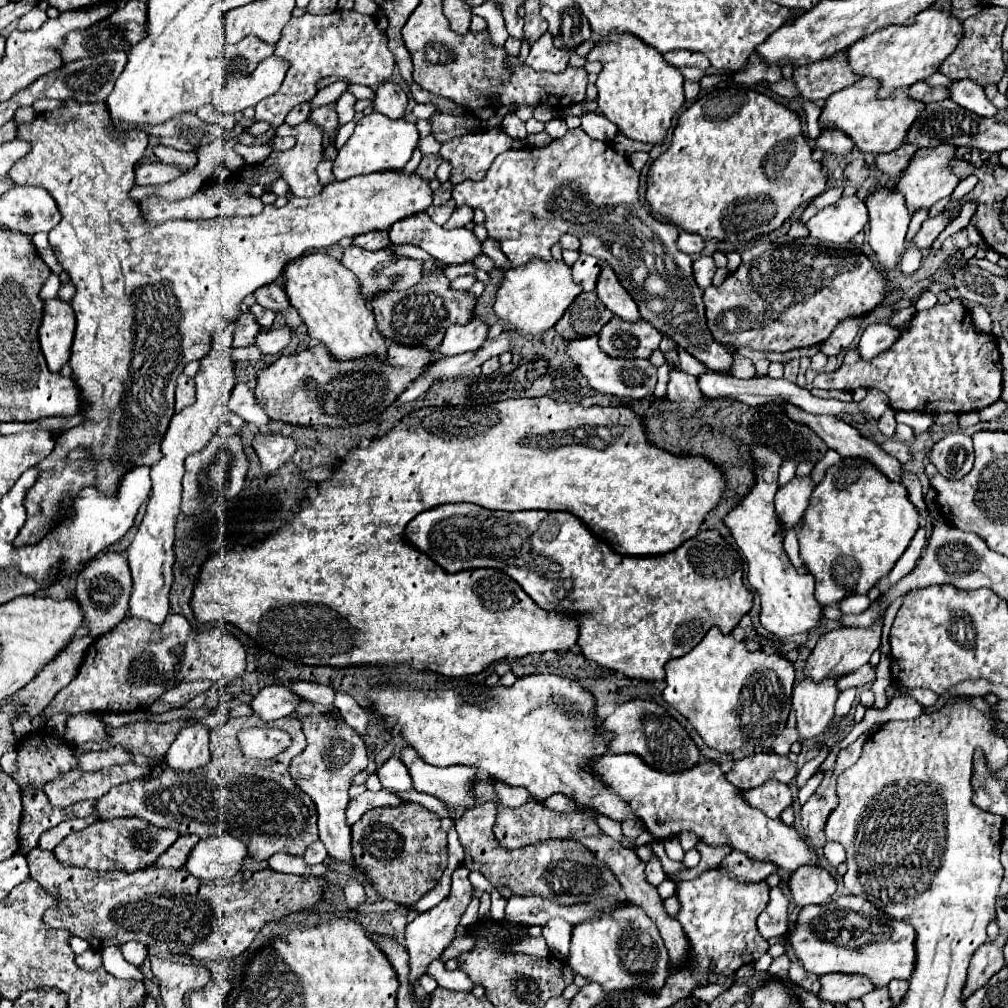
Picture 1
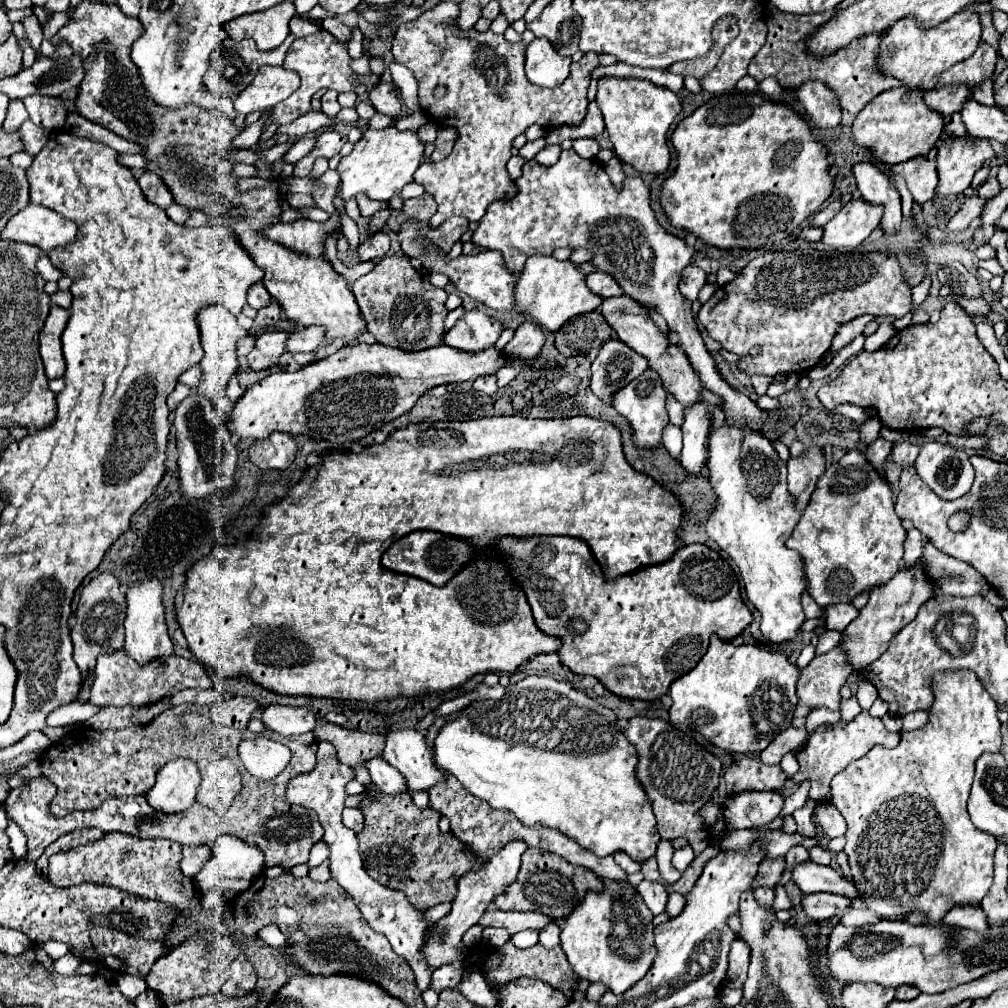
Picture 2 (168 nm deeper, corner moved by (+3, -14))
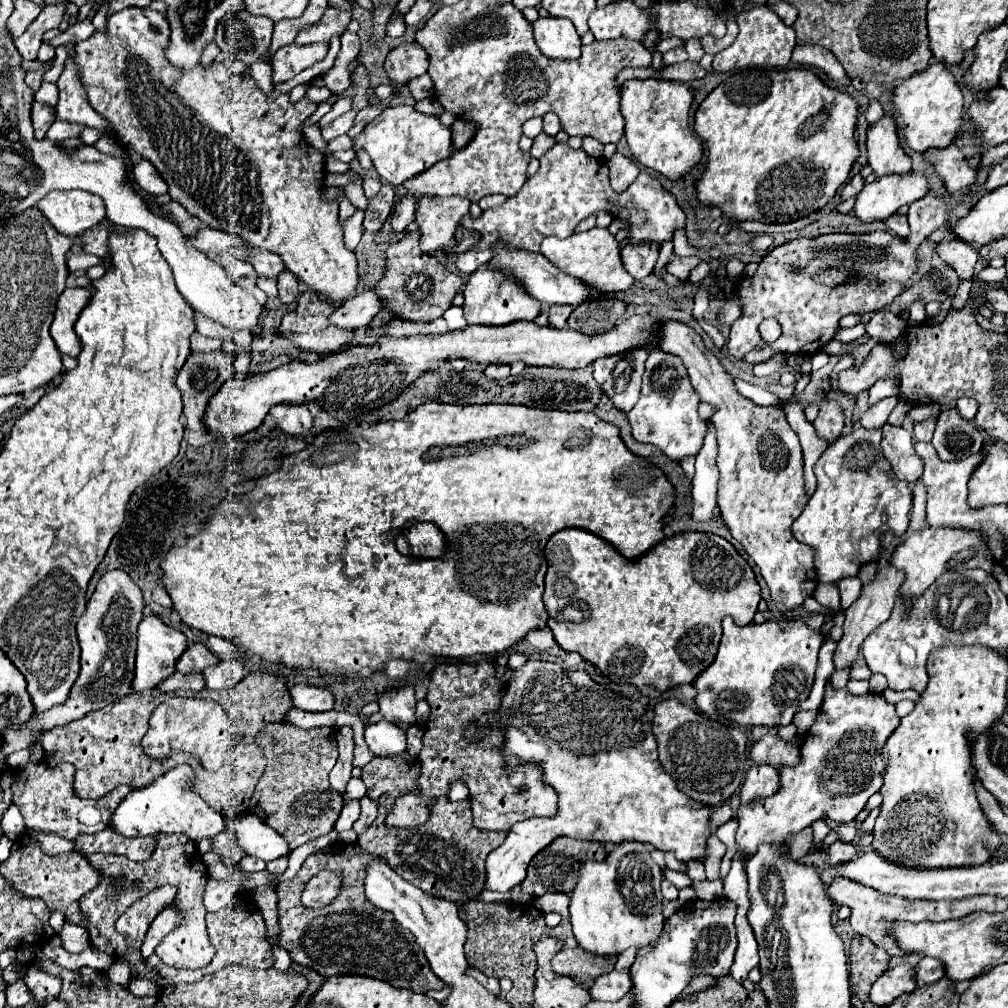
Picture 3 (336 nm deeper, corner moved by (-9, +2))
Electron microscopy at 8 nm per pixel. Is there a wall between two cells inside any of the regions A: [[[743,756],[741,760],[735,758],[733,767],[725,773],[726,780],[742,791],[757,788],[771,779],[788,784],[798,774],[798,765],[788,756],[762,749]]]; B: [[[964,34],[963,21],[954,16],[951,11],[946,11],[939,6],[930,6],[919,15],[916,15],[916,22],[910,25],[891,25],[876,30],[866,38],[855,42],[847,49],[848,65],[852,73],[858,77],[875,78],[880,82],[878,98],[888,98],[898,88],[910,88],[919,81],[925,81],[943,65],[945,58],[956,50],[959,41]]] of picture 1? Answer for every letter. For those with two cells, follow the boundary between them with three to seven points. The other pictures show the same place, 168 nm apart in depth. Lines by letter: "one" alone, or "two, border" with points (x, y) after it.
A: one
B: one

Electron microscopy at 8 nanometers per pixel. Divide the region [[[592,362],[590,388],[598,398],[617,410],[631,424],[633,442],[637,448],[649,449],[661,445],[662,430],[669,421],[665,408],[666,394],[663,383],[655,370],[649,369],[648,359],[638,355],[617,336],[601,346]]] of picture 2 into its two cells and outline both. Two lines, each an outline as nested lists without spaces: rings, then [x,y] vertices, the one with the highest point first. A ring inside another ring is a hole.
[[[617,336],[604,342],[599,351],[591,366],[590,388],[598,398],[611,403],[612,393],[647,371],[649,362]]]
[[[652,369],[644,371],[641,376],[617,389],[616,393],[612,393],[611,406],[631,424],[633,442],[637,448],[649,449],[661,445],[662,430],[669,421],[665,408],[666,399],[662,380]]]

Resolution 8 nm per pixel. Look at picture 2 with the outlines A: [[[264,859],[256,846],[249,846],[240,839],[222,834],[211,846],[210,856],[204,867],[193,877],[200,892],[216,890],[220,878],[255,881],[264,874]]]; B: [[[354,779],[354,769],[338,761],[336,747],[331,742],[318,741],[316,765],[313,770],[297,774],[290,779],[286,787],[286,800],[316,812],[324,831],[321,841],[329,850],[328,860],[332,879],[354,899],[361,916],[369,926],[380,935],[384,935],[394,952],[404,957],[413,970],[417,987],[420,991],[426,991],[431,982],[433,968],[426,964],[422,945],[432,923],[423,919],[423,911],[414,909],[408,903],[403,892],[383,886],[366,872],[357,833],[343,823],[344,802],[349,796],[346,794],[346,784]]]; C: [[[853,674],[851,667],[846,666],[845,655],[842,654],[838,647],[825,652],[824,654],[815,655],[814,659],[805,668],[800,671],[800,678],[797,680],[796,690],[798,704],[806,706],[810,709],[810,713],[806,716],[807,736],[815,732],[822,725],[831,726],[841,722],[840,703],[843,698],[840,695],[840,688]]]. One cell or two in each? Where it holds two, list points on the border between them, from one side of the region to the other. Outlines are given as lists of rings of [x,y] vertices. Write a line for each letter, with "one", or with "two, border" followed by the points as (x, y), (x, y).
A: one
B: one
C: two, border (811, 710), (816, 707), (826, 707), (832, 711), (838, 711)

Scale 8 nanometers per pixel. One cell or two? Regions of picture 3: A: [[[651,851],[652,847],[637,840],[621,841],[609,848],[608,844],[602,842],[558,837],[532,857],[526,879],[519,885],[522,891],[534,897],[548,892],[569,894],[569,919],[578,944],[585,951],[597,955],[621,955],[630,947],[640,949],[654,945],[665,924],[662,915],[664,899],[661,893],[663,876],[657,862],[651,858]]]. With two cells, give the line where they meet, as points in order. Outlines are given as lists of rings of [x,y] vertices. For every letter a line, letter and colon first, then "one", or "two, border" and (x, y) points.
A: two, border (608, 847), (605, 856), (601, 860), (587, 859), (579, 867), (575, 884), (569, 894)

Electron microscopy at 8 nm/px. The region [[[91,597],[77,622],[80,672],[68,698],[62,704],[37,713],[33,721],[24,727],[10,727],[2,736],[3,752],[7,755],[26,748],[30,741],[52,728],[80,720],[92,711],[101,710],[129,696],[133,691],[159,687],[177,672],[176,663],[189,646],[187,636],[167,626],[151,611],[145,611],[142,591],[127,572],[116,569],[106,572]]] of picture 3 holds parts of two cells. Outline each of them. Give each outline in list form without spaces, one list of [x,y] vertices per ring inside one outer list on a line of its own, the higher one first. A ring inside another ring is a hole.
[[[110,570],[101,576],[94,594],[87,601],[86,610],[77,622],[80,646],[80,672],[62,704],[37,713],[24,727],[10,727],[3,735],[2,748],[7,755],[29,746],[30,741],[43,733],[72,721],[80,720],[90,712],[101,710],[133,693],[137,653],[137,631],[145,612],[143,594],[127,572]]]
[[[151,611],[143,613],[142,621],[137,631],[137,653],[135,660],[135,676],[132,683],[133,691],[141,692],[159,687],[167,678],[174,675],[176,663],[184,655],[189,646],[187,636],[174,627],[167,626]]]

